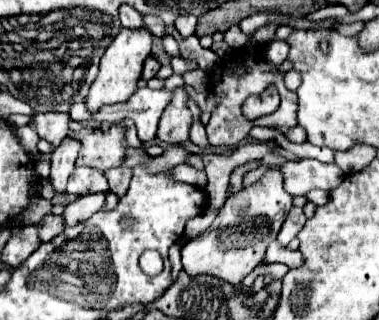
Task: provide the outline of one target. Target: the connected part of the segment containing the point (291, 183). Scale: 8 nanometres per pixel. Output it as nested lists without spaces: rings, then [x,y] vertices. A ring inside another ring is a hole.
[[[299,160],[299,162],[287,162],[281,166],[285,184],[287,184],[287,192],[291,196],[299,196],[299,194],[307,194],[313,188],[321,188],[321,190],[333,190],[335,186],[341,184],[343,180],[343,170],[331,162],[331,164],[323,164],[319,160]]]

